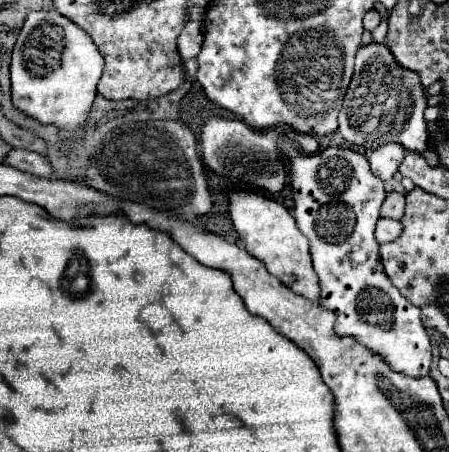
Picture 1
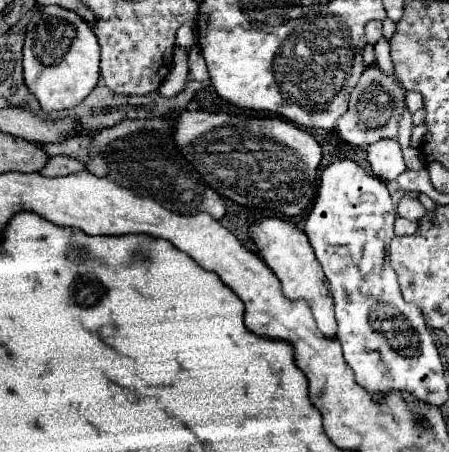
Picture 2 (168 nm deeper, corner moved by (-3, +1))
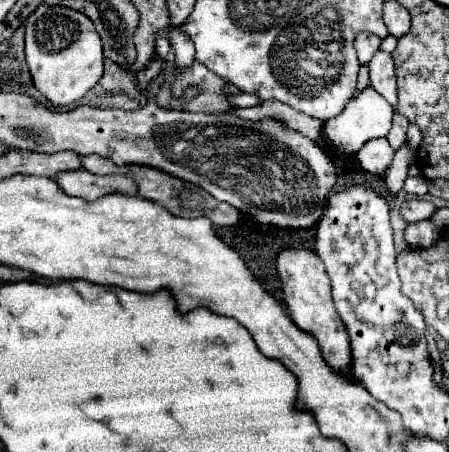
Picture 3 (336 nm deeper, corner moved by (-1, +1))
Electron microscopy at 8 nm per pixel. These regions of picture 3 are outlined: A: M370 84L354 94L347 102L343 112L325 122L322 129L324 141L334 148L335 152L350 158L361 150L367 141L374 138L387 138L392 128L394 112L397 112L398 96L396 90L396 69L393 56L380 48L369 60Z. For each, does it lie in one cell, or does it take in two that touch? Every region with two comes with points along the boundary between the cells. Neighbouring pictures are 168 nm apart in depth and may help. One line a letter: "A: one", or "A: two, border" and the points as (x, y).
A: two, border (370, 83), (383, 97), (394, 111)

